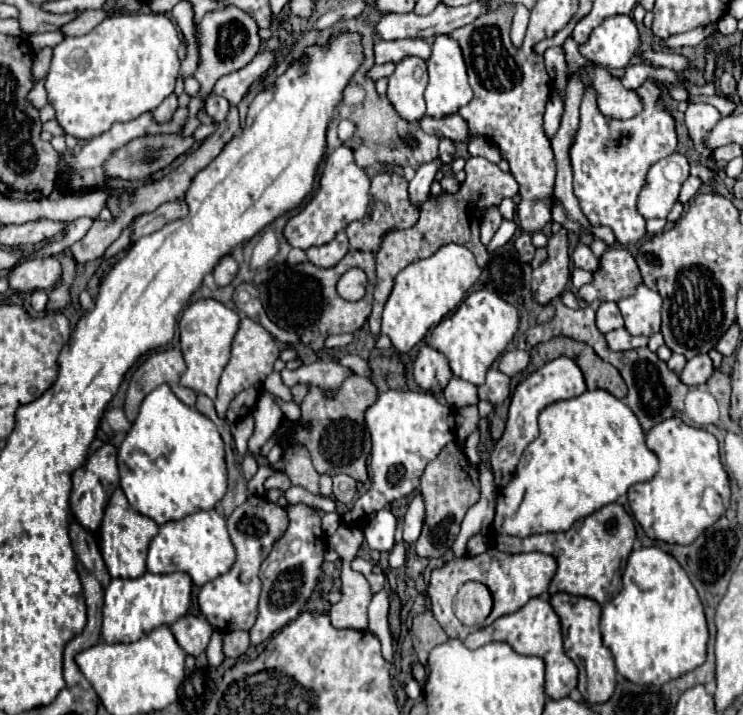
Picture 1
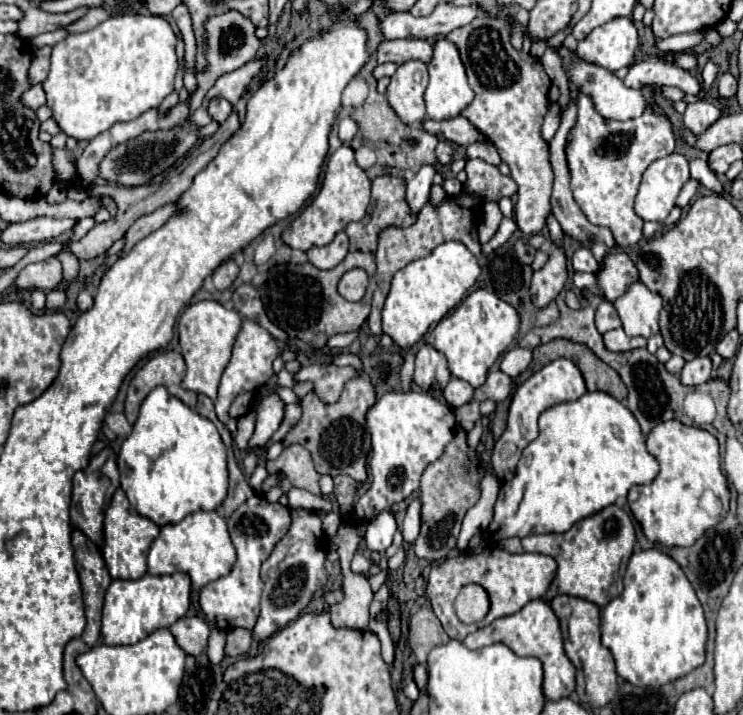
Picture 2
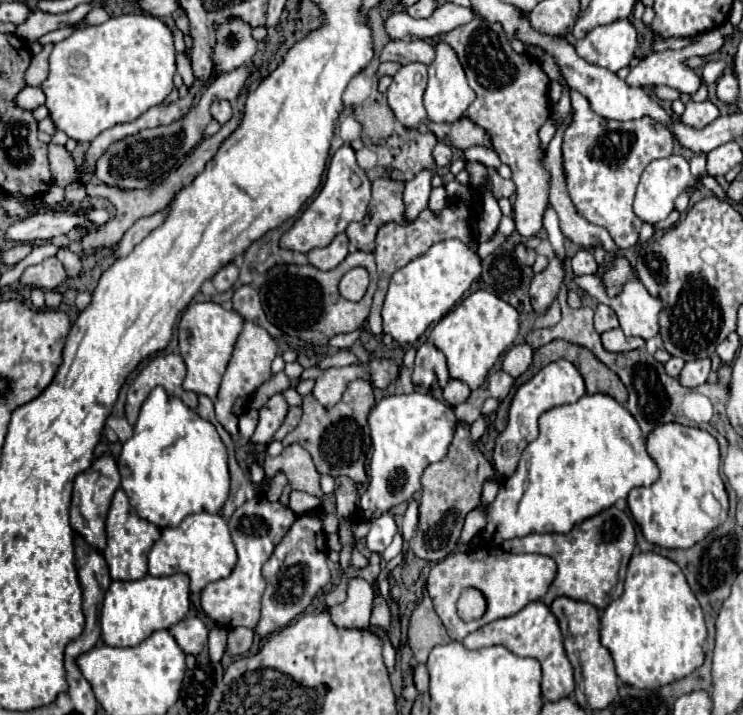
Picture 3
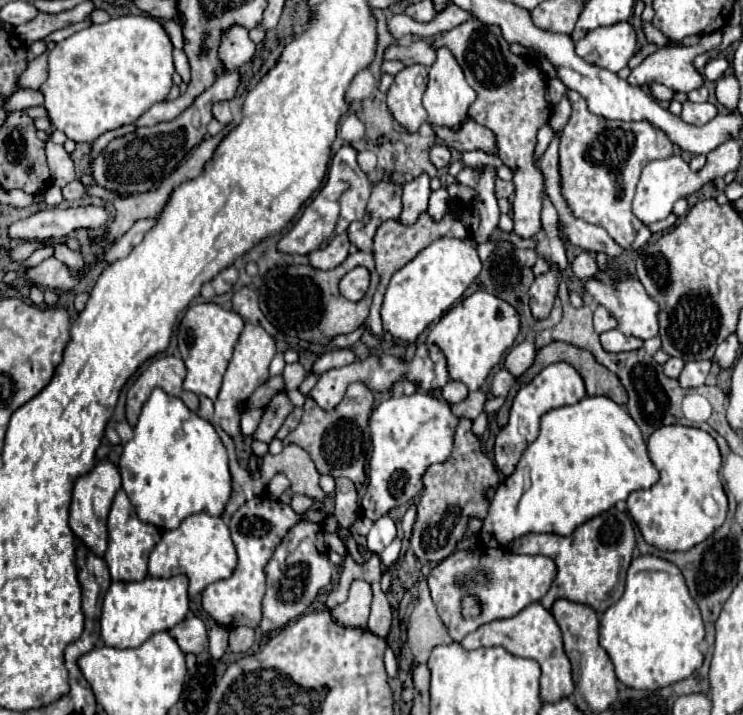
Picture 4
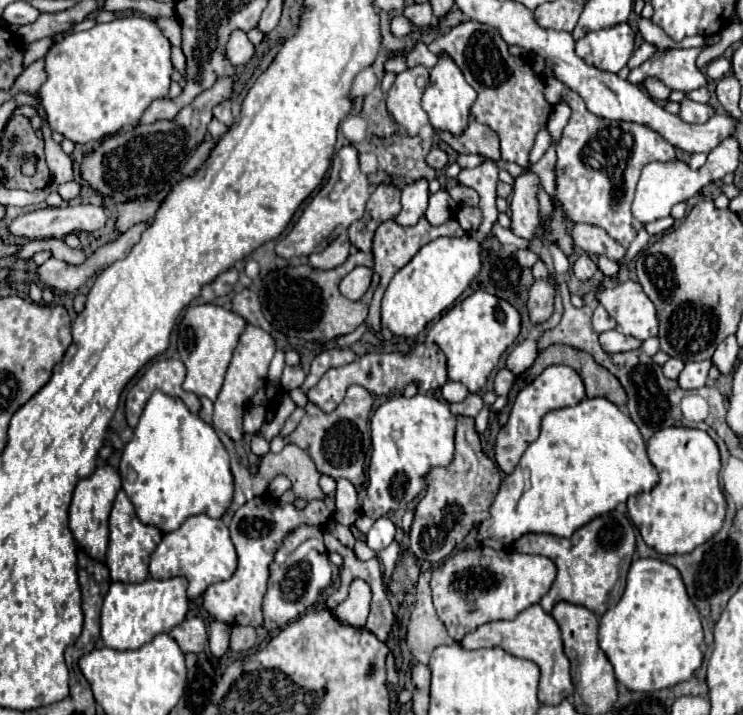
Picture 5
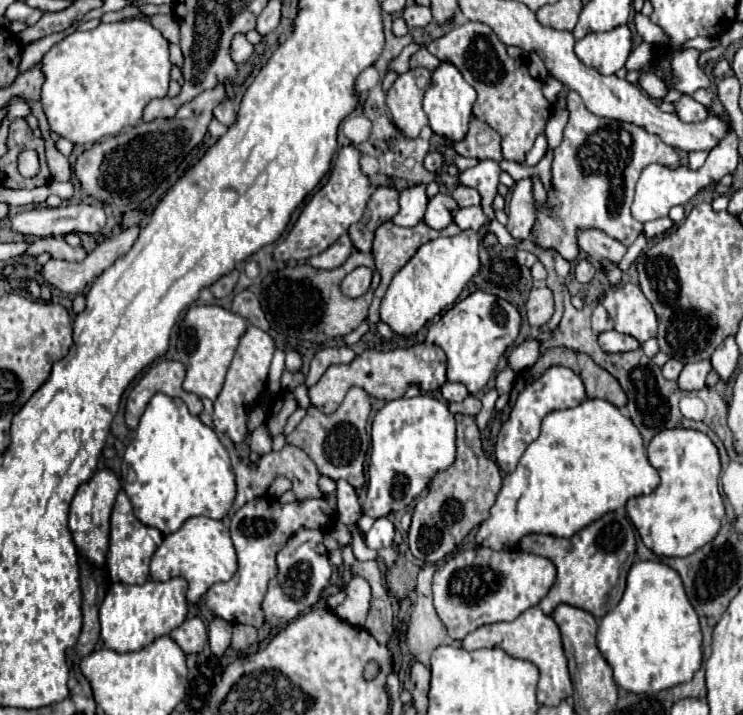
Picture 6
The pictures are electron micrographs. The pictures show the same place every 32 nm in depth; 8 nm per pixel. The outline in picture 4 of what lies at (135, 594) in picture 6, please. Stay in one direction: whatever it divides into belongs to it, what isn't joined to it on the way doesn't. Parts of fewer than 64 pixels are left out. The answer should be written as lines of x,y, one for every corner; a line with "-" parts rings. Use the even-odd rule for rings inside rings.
152,578
142,582
112,582
102,604
102,640
112,648
138,648
156,632
168,632
172,626
180,624
188,612
188,578

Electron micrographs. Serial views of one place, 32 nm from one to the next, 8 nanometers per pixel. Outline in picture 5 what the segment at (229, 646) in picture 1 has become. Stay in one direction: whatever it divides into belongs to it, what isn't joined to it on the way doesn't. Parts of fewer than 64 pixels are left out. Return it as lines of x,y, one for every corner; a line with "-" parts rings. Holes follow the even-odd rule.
234,626
230,636
230,648
234,652
244,652
256,642
256,630
252,626

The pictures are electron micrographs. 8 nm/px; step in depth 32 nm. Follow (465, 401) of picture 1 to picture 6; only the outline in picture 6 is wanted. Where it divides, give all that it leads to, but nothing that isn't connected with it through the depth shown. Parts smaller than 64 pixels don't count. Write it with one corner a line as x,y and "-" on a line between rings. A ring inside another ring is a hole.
446,382
442,386
442,398
446,402
462,402
468,396
468,390
464,388
464,384
454,384
454,382

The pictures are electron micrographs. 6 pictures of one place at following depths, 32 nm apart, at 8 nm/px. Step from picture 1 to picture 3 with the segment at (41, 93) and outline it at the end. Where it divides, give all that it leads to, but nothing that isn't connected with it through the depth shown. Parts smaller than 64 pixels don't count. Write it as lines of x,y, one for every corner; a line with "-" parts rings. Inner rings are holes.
24,88
24,90
14,98
16,106
26,108
26,110
34,110
34,108
42,106
44,100
46,100
46,98
44,98
44,92
42,92
40,88

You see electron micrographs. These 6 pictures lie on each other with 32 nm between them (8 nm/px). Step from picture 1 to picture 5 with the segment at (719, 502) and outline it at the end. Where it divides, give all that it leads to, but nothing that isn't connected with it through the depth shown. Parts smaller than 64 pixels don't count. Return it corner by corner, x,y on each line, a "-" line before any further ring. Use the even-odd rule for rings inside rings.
676,426
676,428
664,428
656,432
656,436
652,436
652,440
648,442
648,456
652,466
660,474
660,482
646,494
630,496
628,514
634,526
640,530
640,536
646,542
646,546
654,548
658,554
688,554
696,546
708,542
722,528
724,522
726,500
718,482
718,474
720,474
718,446
702,430

